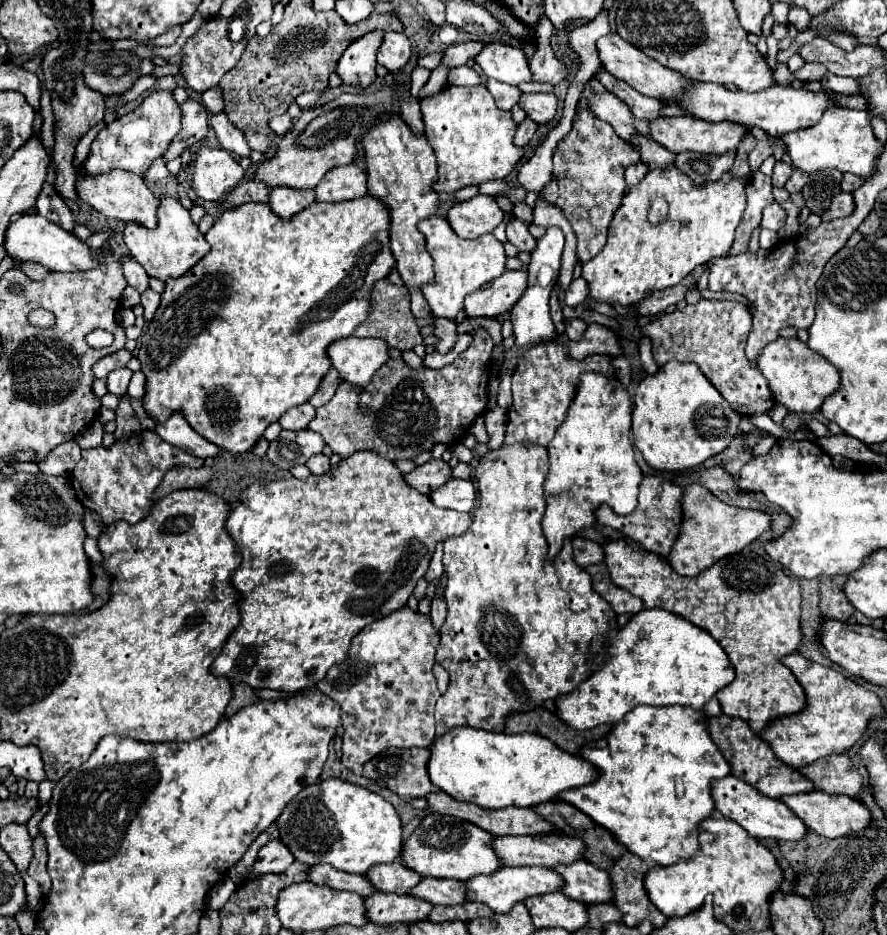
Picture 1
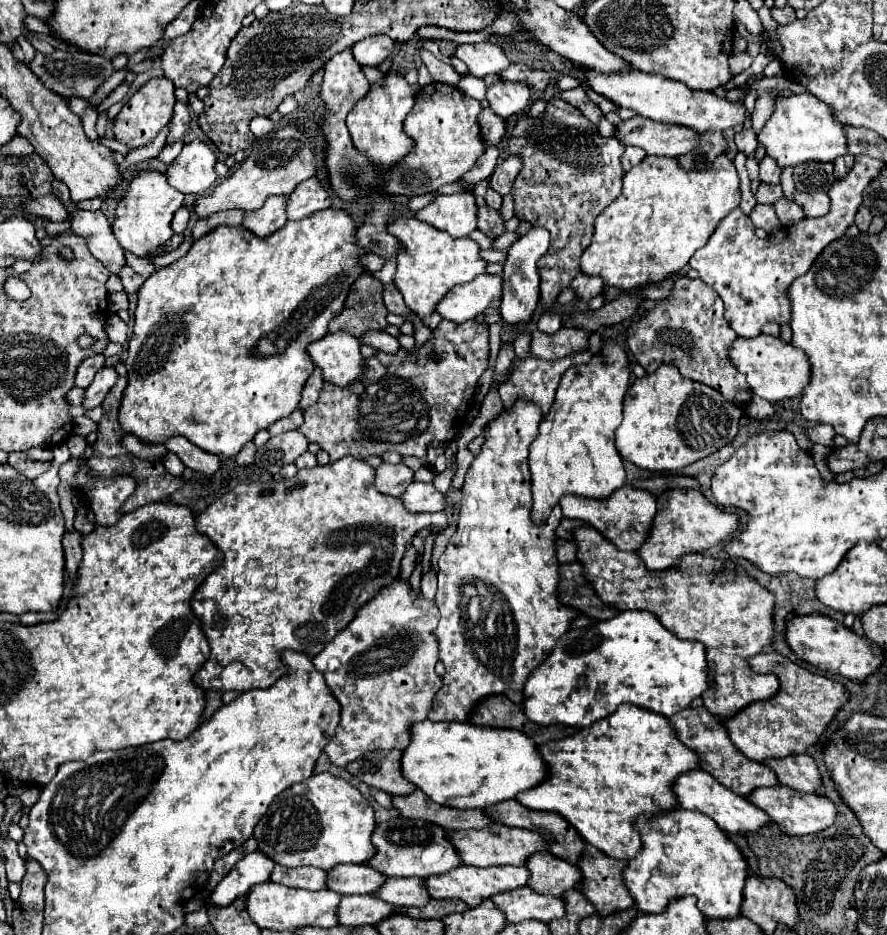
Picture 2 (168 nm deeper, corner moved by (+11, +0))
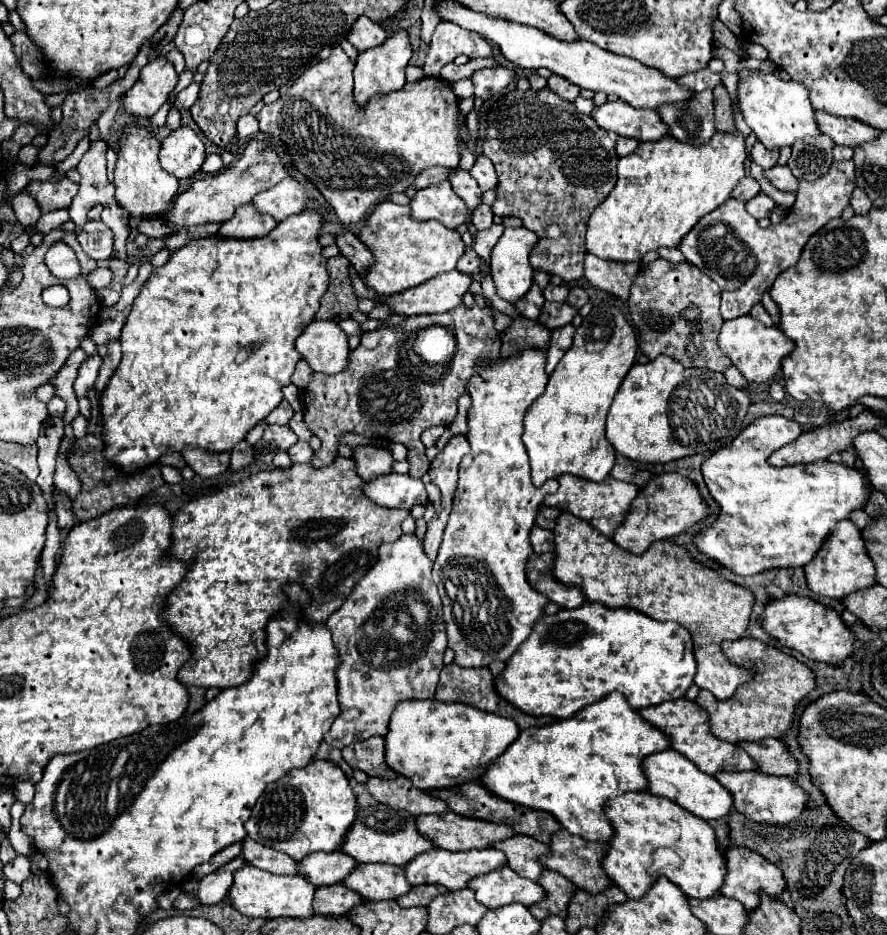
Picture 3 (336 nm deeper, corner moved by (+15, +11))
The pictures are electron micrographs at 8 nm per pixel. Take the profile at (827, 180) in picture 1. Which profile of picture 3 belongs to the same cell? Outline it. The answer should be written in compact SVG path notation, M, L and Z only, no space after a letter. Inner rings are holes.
M828 135L804 137L792 145L792 157L788 159L788 167L798 179L816 181L824 173L828 173L832 165L832 147L834 141Z

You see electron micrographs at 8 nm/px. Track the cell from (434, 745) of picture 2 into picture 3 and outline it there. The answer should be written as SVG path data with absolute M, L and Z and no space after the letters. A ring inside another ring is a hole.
M410 699L396 705L388 733L386 733L386 763L398 775L404 775L418 789L444 789L460 785L464 781L476 781L482 777L490 761L506 751L506 747L518 737L520 729L512 719L480 711L464 703L446 703L436 699Z

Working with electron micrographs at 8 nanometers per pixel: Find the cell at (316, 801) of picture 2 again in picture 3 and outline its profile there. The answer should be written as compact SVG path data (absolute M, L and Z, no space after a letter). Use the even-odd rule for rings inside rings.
M310 761L302 769L292 769L286 777L270 783L266 791L256 801L250 819L246 821L248 837L260 841L262 845L272 845L272 849L290 855L294 861L300 861L314 851L338 851L350 823L356 817L356 795L348 785L342 769L330 761Z

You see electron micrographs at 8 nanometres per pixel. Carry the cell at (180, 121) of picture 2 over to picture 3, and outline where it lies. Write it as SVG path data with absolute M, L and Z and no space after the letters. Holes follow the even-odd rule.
M190 83L186 89L182 89L174 101L174 107L178 111L184 111L184 109L190 109L196 101L198 101L198 93L200 93L200 85L198 83Z

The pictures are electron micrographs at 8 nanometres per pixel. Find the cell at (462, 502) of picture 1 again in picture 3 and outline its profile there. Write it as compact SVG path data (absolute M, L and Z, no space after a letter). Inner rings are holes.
M396 473L380 475L378 479L368 481L362 489L372 503L388 509L410 509L412 505L422 505L428 499L424 483L420 479Z

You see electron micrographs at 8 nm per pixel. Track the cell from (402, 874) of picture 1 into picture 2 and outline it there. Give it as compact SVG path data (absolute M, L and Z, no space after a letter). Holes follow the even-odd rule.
M340 864L328 872L328 888L340 894L374 894L386 876L368 864Z

